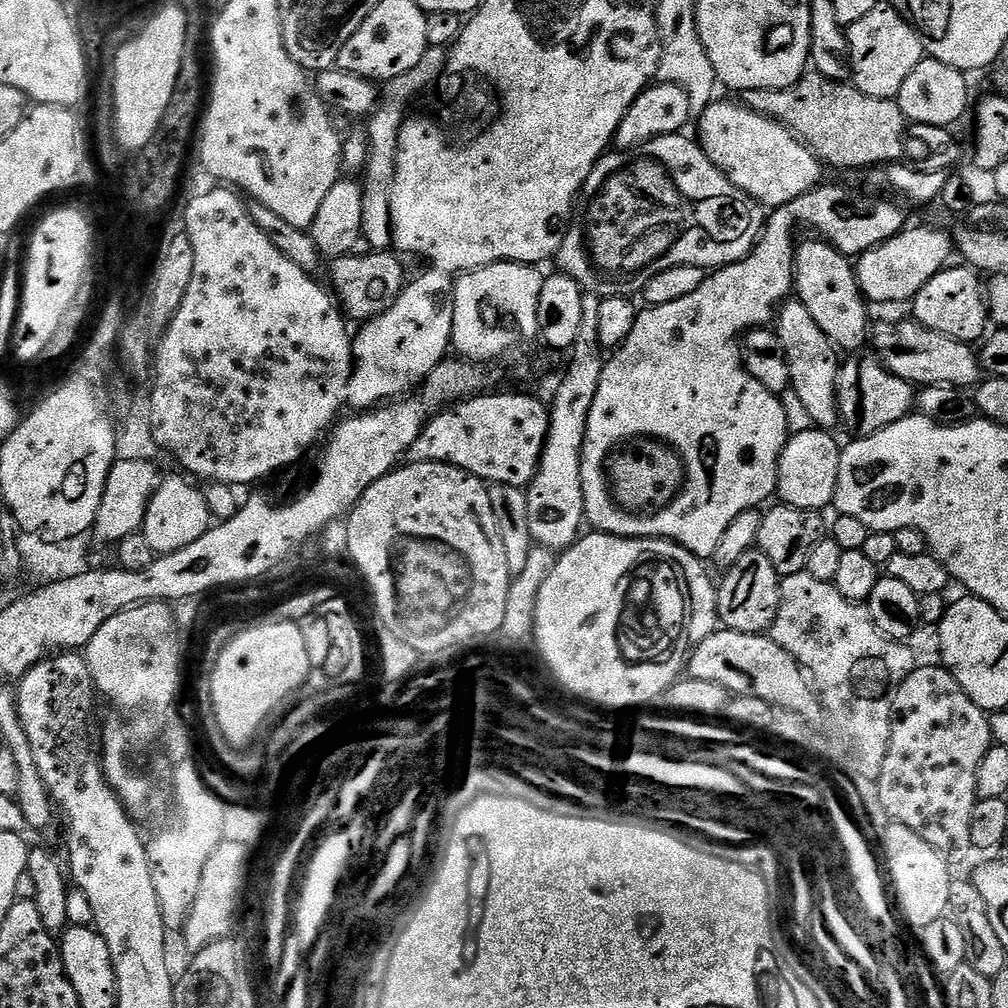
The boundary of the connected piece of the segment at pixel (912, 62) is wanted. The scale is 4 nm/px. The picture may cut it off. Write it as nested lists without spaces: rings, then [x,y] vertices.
[[[891,2],[874,6],[870,14],[847,25],[846,35],[848,53],[852,55],[851,83],[862,90],[862,94],[870,94],[870,98],[895,100],[902,90],[902,82],[910,78],[910,70],[914,70],[914,66],[918,66],[918,62],[926,56],[920,33]]]

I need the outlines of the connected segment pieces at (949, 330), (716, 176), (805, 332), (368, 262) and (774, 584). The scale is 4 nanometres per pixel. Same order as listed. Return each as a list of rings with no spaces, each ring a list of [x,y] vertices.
[[[945,266],[918,294],[910,301],[911,319],[916,323],[934,330],[938,334],[946,334],[963,344],[975,345],[985,339],[990,325],[990,305],[986,295],[986,284],[981,273],[971,266],[952,268]]]
[[[686,134],[674,136],[659,136],[650,142],[646,142],[639,150],[612,150],[601,156],[600,161],[590,170],[590,174],[584,183],[584,190],[580,193],[578,200],[578,211],[575,213],[572,225],[568,232],[563,233],[564,241],[558,253],[560,260],[559,271],[565,276],[574,278],[585,292],[592,292],[595,296],[631,296],[643,293],[646,282],[654,278],[654,274],[662,274],[662,270],[674,270],[674,266],[698,266],[705,270],[715,270],[724,267],[725,264],[733,264],[751,254],[756,247],[756,241],[760,233],[764,231],[766,212],[761,205],[755,203],[738,186],[734,186],[724,177],[724,173],[710,162],[710,158],[704,153],[699,143],[692,141]]]
[[[792,298],[779,309],[774,320],[774,331],[788,351],[788,365],[792,379],[791,391],[802,398],[806,411],[810,414],[813,425],[821,430],[835,429],[838,424],[838,381],[840,379],[841,357],[835,344],[822,334],[818,322],[814,322],[810,310],[802,306],[798,298]]]
[[[371,251],[365,256],[337,256],[331,261],[331,291],[339,307],[346,313],[349,321],[367,322],[373,316],[380,316],[400,296],[406,283],[404,264],[395,251]]]
[[[753,550],[742,554],[734,566],[723,573],[724,581],[719,581],[716,593],[716,615],[719,623],[730,632],[755,632],[764,634],[772,627],[776,621],[776,609],[780,606],[780,577],[774,570],[770,558],[758,550]]]

